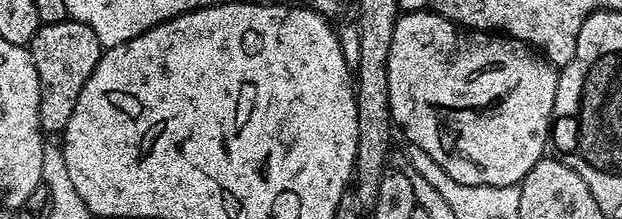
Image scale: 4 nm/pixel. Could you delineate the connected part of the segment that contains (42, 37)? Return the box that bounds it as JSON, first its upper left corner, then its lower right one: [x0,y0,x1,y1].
[27,19,102,134]

